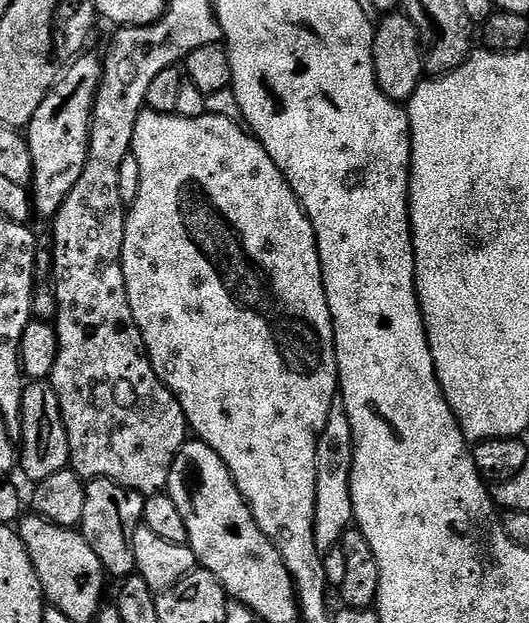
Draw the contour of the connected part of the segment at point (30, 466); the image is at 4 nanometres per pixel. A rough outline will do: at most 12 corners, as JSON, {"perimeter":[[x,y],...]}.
{"perimeter":[[51,380],[22,395],[18,469],[32,483],[69,468]]}

